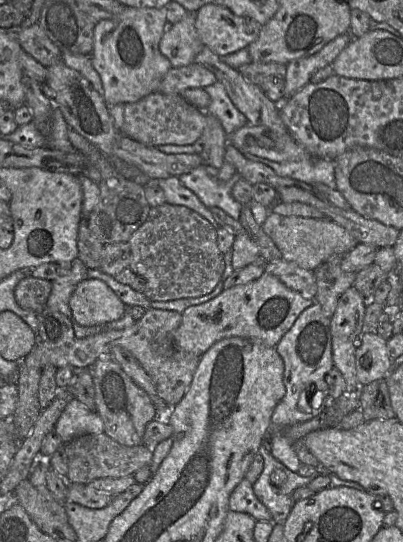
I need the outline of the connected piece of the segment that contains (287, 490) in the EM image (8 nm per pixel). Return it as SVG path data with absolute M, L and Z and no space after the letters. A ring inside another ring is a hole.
M260 445L258 454L262 456L264 466L260 476L252 484L253 491L270 511L274 524L284 524L294 504L293 492L299 487L309 484L312 478L311 476L303 477L297 472L291 471L275 459L270 453L270 445L267 447ZM276 469L284 471L287 475L286 482L281 486L272 484L270 480L271 473Z

